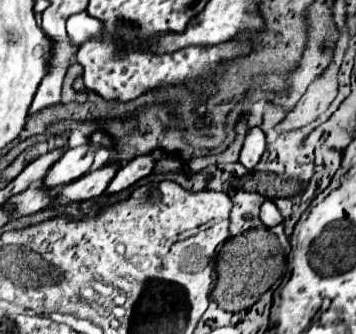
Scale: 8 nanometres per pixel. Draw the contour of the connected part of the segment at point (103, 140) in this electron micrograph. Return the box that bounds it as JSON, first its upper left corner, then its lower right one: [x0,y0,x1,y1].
[43,132,111,188]

